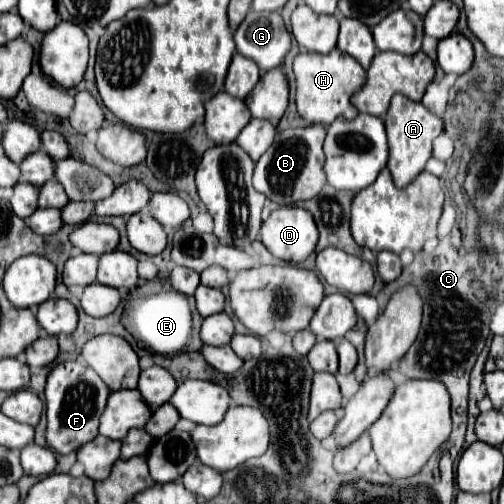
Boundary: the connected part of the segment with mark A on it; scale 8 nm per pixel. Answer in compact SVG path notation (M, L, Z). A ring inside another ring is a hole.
M395 94L385 114L385 128L389 138L389 164L393 182L397 188L405 188L419 172L423 172L431 158L431 144L443 132L443 122L431 114L421 102L413 102L403 94Z

